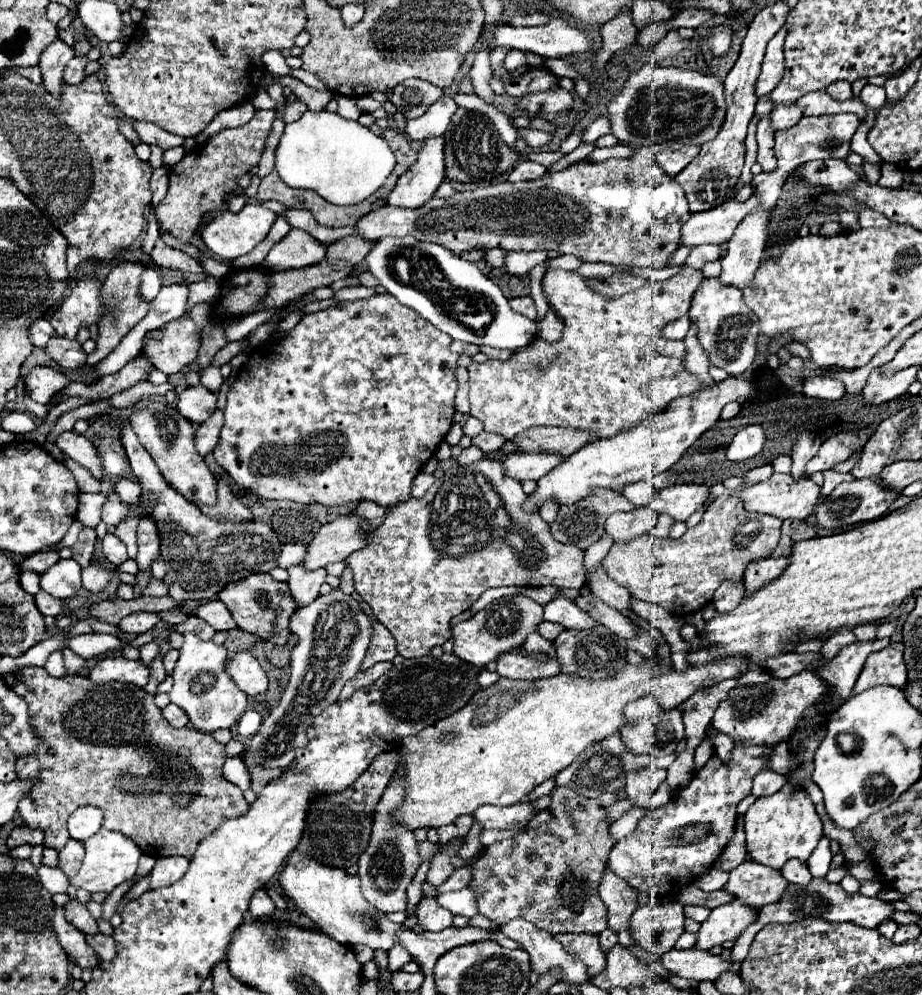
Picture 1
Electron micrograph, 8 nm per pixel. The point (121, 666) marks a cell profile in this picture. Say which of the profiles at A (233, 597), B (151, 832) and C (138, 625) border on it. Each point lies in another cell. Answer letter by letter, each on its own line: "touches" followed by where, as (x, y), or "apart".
A: apart
B: touches (113, 681)
C: apart

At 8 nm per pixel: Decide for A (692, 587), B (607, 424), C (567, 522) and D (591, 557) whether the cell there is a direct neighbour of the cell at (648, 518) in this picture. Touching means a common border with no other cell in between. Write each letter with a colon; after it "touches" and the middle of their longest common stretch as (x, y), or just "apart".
A: touches (632, 538)
B: apart
C: touches (612, 514)
D: touches (610, 535)

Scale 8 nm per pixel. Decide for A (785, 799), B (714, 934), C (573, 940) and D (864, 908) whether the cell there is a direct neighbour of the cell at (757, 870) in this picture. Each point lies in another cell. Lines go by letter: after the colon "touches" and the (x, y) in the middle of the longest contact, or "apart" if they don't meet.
A: touches (764, 864)
B: touches (743, 903)
C: apart
D: touches (776, 902)

